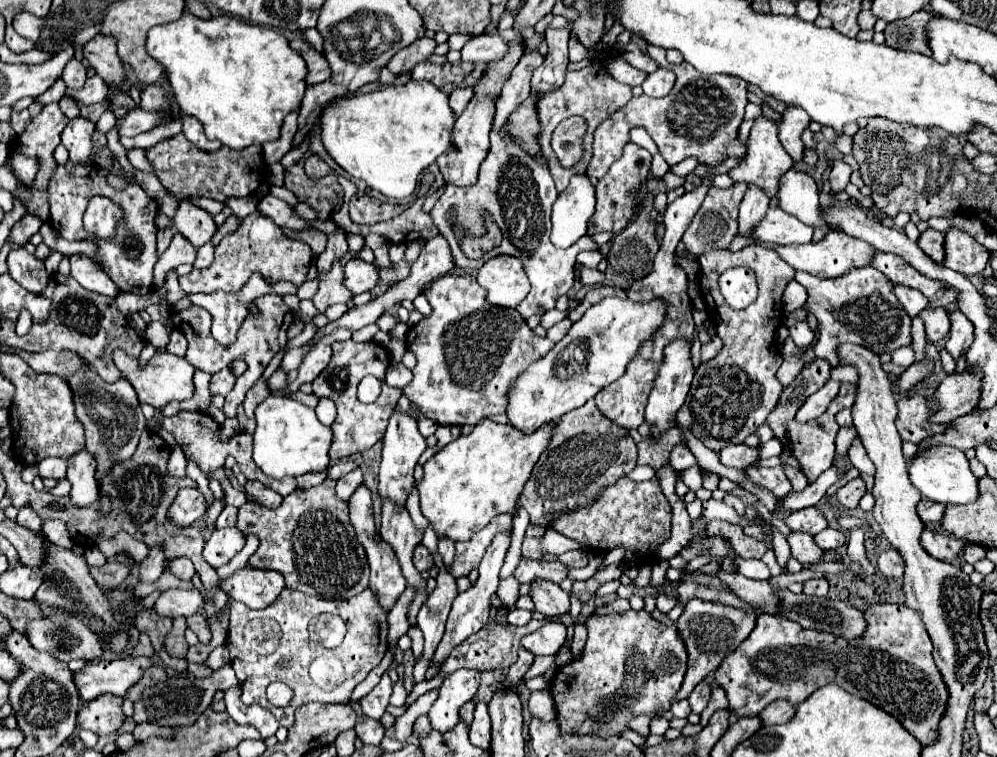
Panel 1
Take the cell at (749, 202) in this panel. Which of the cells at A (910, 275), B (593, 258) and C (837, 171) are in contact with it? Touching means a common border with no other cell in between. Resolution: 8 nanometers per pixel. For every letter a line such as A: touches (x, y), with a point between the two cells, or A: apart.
A: apart
B: apart
C: apart

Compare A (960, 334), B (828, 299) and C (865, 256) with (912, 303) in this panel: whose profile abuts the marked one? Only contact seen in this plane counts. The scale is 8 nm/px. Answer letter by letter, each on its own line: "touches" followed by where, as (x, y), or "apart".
A: apart
B: touches (900, 302)
C: apart

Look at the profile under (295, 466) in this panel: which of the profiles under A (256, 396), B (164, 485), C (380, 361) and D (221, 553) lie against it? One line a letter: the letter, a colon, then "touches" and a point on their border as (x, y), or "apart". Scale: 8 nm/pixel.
A: touches (259, 404)
B: apart
C: touches (331, 445)
D: apart

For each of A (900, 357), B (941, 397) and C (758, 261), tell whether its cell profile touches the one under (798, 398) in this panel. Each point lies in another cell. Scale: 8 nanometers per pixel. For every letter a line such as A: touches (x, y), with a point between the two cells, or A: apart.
A: apart
B: apart
C: touches (775, 405)

